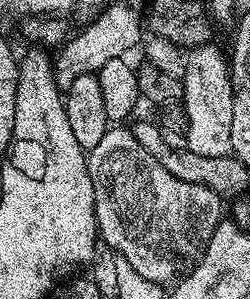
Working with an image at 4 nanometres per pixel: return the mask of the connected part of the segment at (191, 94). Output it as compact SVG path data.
M214 45L195 46L191 49L186 54L186 71L181 78L181 101L185 102L188 112L184 146L185 149L196 152L196 156L224 156L232 151L234 85L230 79L227 55L222 55L221 48Z

